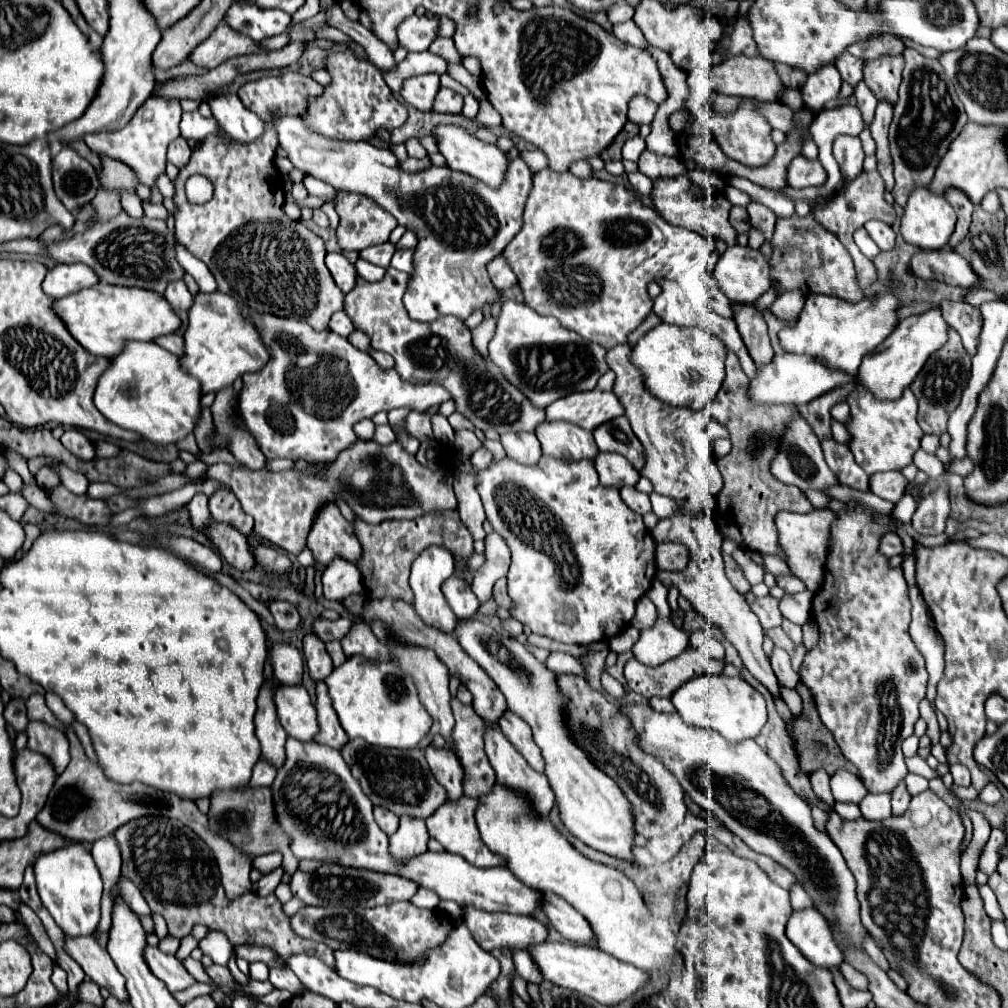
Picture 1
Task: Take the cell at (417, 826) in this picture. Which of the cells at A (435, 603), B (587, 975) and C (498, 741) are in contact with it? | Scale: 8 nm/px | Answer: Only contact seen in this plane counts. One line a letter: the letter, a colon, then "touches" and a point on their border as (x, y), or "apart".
A: apart
B: apart
C: apart

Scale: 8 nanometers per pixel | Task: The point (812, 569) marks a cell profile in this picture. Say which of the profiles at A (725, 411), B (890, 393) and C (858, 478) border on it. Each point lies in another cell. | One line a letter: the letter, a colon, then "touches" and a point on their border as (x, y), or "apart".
A: touches (777, 529)
B: apart
C: apart

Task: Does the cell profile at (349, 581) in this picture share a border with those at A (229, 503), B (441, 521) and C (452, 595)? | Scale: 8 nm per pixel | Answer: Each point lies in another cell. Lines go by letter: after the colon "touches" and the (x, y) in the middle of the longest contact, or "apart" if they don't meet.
A: apart
B: touches (360, 576)
C: apart

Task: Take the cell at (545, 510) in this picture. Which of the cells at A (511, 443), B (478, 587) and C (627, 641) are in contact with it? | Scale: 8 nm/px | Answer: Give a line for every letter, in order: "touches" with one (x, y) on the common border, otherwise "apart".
A: touches (522, 463)
B: touches (508, 547)
C: touches (618, 633)

